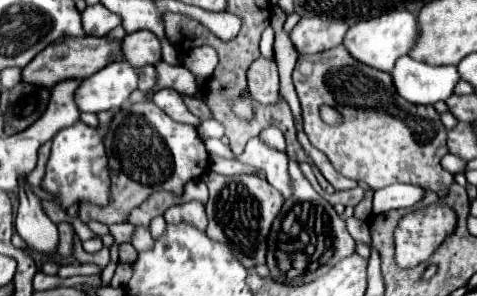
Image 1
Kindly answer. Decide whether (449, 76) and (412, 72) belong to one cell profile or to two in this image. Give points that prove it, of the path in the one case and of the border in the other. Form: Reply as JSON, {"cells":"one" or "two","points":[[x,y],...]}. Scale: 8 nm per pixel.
{"cells":"one","points":[[430,76]]}

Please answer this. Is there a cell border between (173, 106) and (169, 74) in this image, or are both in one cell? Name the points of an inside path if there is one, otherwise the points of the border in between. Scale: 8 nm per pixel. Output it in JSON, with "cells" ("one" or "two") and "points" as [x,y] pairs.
{"cells":"two","points":[[152,101],[154,93],[163,88],[174,89],[174,91],[181,93],[181,95]]}

